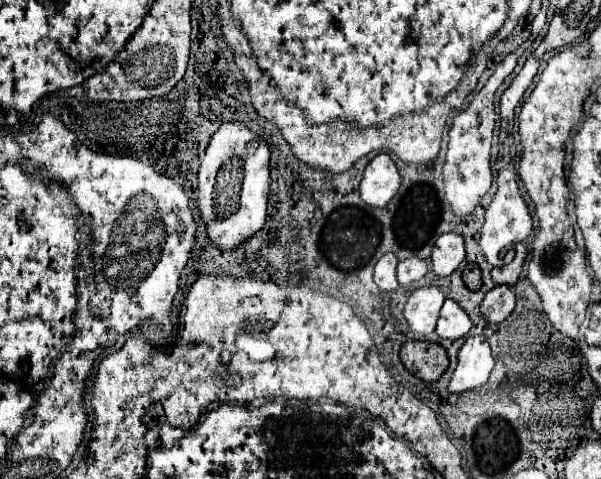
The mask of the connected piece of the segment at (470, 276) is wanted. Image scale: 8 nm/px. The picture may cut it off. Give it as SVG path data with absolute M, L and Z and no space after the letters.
M466 264L464 272L462 272L462 280L464 280L464 284L466 284L468 290L478 290L482 286L480 268L476 264Z

